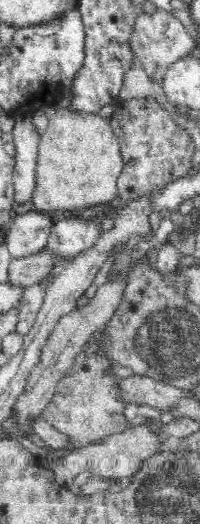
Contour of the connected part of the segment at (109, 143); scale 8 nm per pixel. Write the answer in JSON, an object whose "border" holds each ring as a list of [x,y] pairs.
{"border":[[[59,109],[48,111],[47,129],[41,136],[37,156],[36,188],[32,202],[37,211],[60,214],[65,210],[83,210],[85,208],[109,202],[117,198],[117,181],[122,169],[122,158],[118,138],[113,132],[109,120],[99,114]]]}

